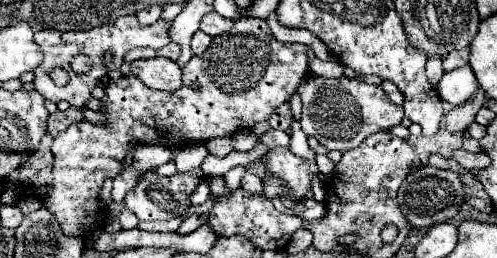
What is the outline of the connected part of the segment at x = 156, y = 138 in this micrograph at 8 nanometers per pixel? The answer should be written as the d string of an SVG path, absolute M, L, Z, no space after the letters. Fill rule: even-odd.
M243 17L235 20L235 26L231 32L219 34L213 38L213 44L201 54L193 56L185 68L183 68L183 84L179 90L167 94L149 90L141 80L135 76L123 76L115 82L109 82L105 88L105 116L109 120L109 128L95 126L91 122L73 124L67 130L59 132L59 136L51 144L51 152L55 156L53 162L53 194L43 200L43 206L53 212L53 216L59 220L61 228L67 234L79 234L81 238L89 236L89 232L97 226L97 220L103 222L103 216L97 216L97 210L103 212L99 202L101 184L105 178L117 176L121 168L121 160L127 154L127 142L135 140L141 144L161 144L161 146L177 146L185 140L193 142L207 142L215 136L235 134L237 130L249 128L259 120L265 120L273 114L275 108L279 108L283 102L289 100L289 96L297 90L303 76L307 74L307 46L301 43L281 44L271 36L271 30L264 19L255 17ZM197 82L199 90L193 90L191 84Z

